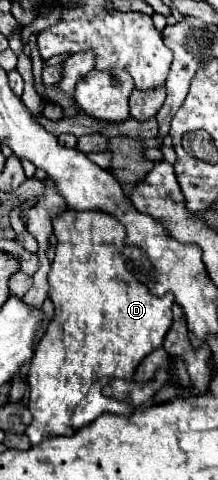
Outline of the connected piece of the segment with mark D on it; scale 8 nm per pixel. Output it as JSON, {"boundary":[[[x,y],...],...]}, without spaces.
{"boundary":[[[66,209],[64,213],[60,213],[58,219],[54,219],[54,235],[58,239],[56,243],[56,255],[54,255],[54,261],[52,261],[52,269],[50,269],[50,277],[48,277],[48,283],[50,283],[50,301],[54,303],[54,317],[52,317],[52,323],[48,325],[44,337],[40,339],[36,351],[34,351],[34,359],[30,363],[30,373],[28,373],[28,385],[30,385],[30,411],[34,415],[34,421],[26,427],[26,435],[30,437],[30,443],[32,445],[38,445],[42,439],[46,437],[58,437],[58,435],[74,435],[80,427],[92,423],[98,415],[102,413],[116,413],[116,415],[130,415],[134,411],[134,407],[130,403],[124,403],[124,401],[118,401],[118,399],[112,399],[108,395],[104,395],[104,387],[108,385],[110,379],[114,377],[122,377],[122,379],[132,379],[134,375],[134,369],[136,365],[150,353],[154,351],[156,347],[162,345],[164,341],[164,335],[168,333],[170,325],[172,325],[172,303],[174,303],[174,297],[172,293],[166,293],[162,297],[156,297],[150,293],[148,285],[142,283],[126,265],[132,263],[134,269],[146,269],[146,271],[152,271],[152,265],[150,265],[150,259],[146,257],[146,253],[140,249],[140,247],[132,247],[132,245],[126,245],[126,227],[122,227],[122,223],[114,217],[110,217],[108,213],[94,213],[94,211],[72,211],[72,209]]]}

